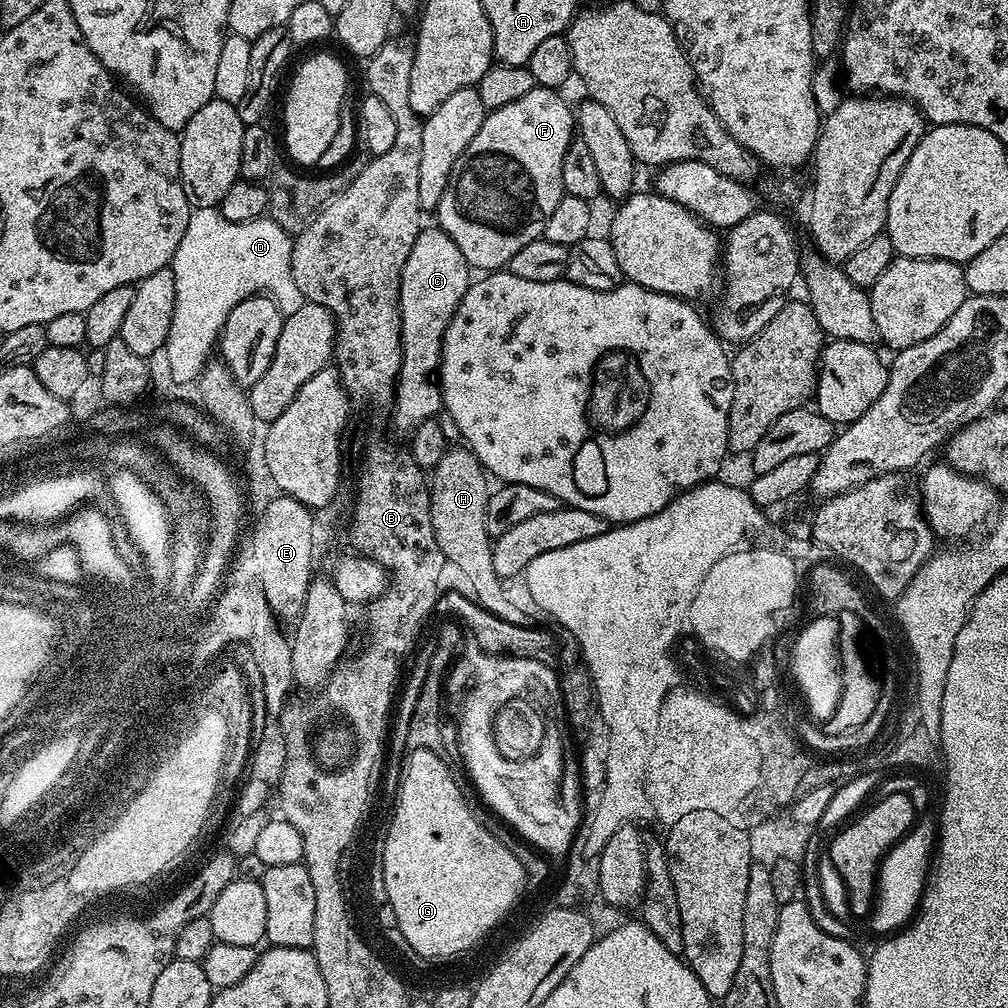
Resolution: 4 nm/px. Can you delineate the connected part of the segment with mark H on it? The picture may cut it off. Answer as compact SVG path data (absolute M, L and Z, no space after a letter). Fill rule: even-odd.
M466 446L459 447L449 447L448 452L442 454L442 462L438 462L438 466L431 469L430 472L430 491L432 493L430 514L434 526L434 538L438 538L438 546L442 546L445 561L458 566L470 580L471 595L494 615L507 617L509 611L503 598L502 577L494 570L492 558L494 540L486 530L486 510L488 509L488 497L490 495L488 480L490 481L490 476L489 473L485 472L484 467L478 462L478 458L473 452Z

